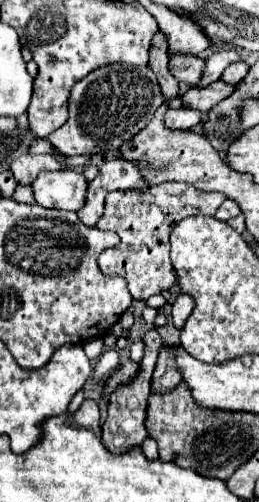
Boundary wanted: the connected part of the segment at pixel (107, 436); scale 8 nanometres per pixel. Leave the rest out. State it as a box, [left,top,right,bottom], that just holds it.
[102,329,164,453]

